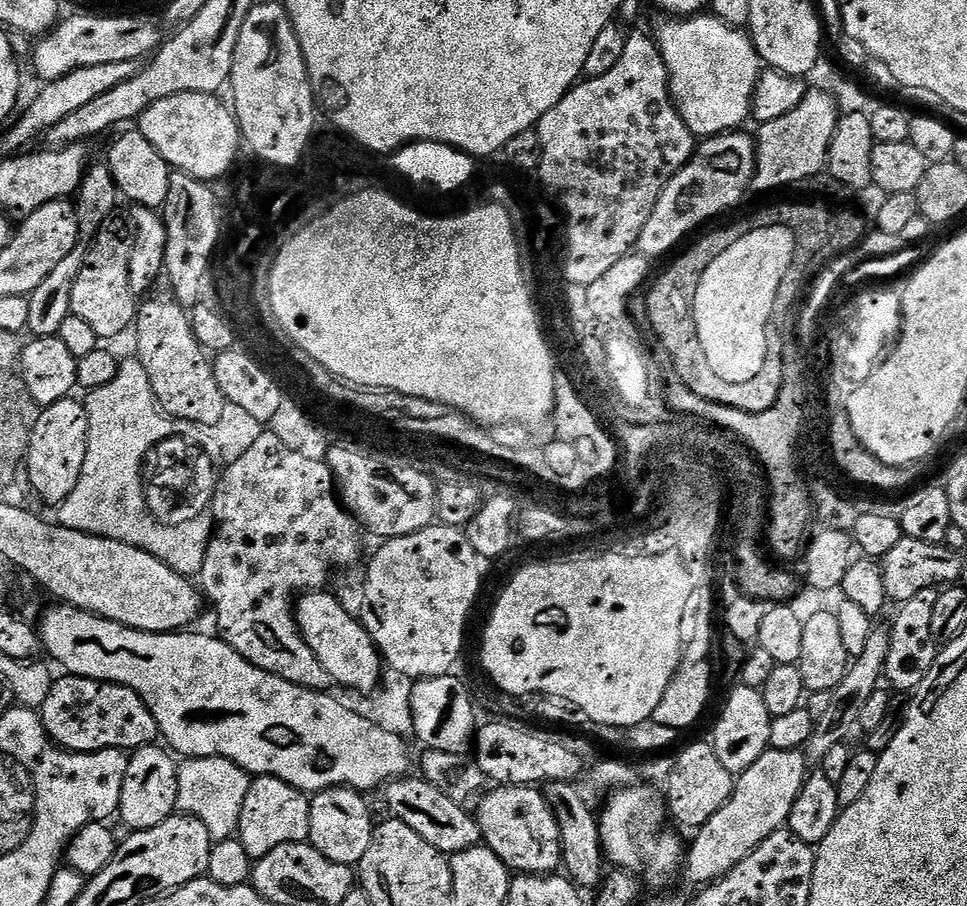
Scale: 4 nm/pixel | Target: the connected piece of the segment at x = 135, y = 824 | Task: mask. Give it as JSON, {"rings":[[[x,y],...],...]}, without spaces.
{"rings":[[[156,747],[138,748],[128,756],[118,816],[119,819],[124,819],[121,820],[123,827],[132,832],[150,830],[166,822],[166,818],[177,811],[178,801],[182,796],[182,776],[178,771],[178,764],[171,760],[173,757],[163,747]]]}

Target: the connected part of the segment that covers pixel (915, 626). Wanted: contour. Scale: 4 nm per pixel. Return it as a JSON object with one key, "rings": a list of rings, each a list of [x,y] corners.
{"rings":[[[923,588],[918,590],[918,594],[914,594],[914,598],[910,598],[895,609],[897,612],[890,624],[890,650],[886,657],[883,679],[887,687],[897,693],[898,691],[905,694],[915,692],[922,678],[930,674],[930,666],[934,666],[938,651],[938,641],[930,630],[934,602],[938,602],[937,589]]]}

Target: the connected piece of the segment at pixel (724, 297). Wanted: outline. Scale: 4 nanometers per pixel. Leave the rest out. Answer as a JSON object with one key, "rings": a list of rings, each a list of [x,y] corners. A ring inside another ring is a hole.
{"rings":[[[783,224],[768,225],[766,229],[754,230],[746,234],[746,238],[738,238],[730,250],[718,254],[714,262],[702,274],[702,282],[698,282],[698,290],[694,298],[692,313],[696,323],[698,342],[702,342],[702,351],[714,369],[718,378],[726,382],[750,382],[761,371],[766,359],[766,324],[771,322],[771,310],[774,305],[774,294],[781,286],[794,261],[795,235]]]}

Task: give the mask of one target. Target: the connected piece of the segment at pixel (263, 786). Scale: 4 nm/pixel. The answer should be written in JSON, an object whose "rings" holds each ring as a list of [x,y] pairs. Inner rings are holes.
{"rings":[[[257,776],[252,781],[250,790],[246,794],[246,802],[242,802],[242,818],[238,838],[242,846],[246,846],[246,854],[252,856],[253,861],[258,861],[274,846],[286,846],[290,842],[305,843],[310,834],[310,800],[305,793],[298,791],[294,786],[282,782],[273,776]]]}

